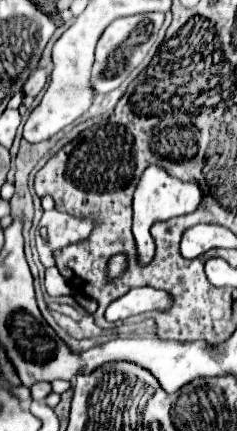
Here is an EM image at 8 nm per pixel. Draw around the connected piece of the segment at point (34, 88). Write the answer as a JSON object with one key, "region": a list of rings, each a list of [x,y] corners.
{"region":[[[36,69],[36,71],[32,71],[32,75],[28,77],[28,81],[26,81],[26,85],[24,85],[26,95],[36,97],[36,95],[40,93],[40,89],[44,87],[44,81],[46,81],[46,71],[44,71],[44,69]]]}

